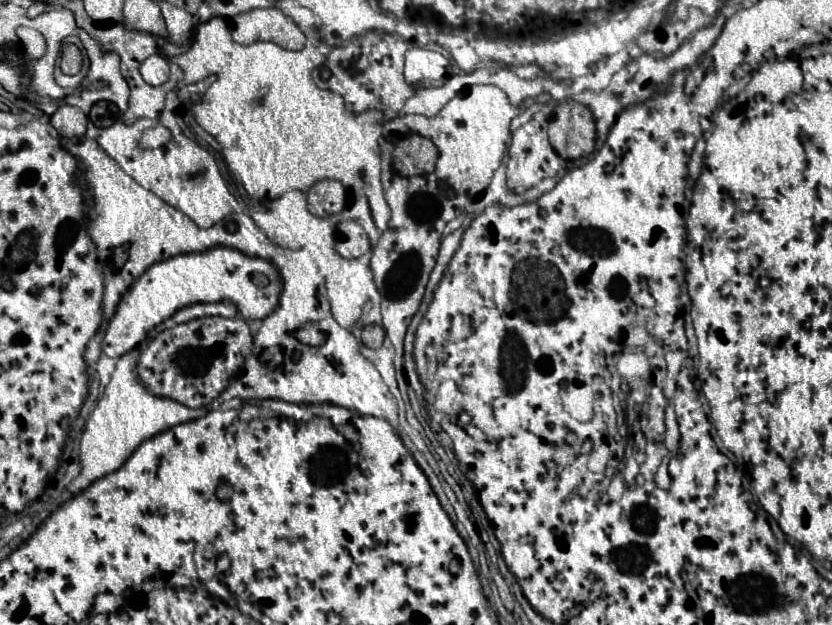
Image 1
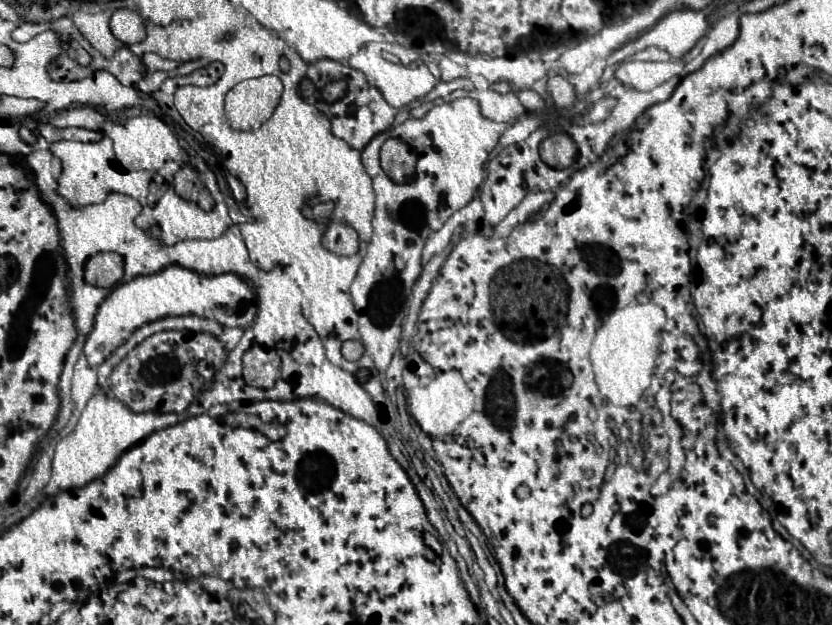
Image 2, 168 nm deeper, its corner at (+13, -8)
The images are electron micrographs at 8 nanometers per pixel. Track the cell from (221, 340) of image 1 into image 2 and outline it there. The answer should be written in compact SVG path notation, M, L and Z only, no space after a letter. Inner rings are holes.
M157 332L135 346L111 372L111 394L133 412L175 412L181 414L195 398L195 372L211 380L225 360L223 342L203 332Z

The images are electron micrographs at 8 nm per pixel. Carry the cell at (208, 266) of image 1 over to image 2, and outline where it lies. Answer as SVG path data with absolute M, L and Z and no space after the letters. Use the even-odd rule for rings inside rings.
M169 266L159 274L137 276L131 282L113 288L113 292L103 300L103 304L95 314L95 326L85 340L83 354L91 366L99 366L117 346L121 346L129 338L129 334L133 334L145 322L153 322L157 318L167 318L167 316L183 316L183 314L211 318L217 320L221 326L245 328L255 320L257 300L253 288L235 274L203 276L187 268ZM221 306L229 306L231 312L223 314Z

